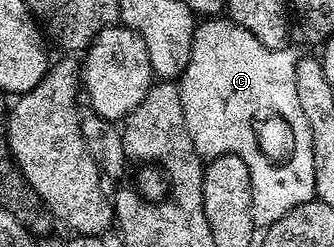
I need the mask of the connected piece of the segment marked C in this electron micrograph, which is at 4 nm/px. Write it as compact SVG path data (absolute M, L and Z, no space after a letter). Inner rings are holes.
M203 19L195 26L189 63L177 81L185 127L200 158L232 153L245 161L252 181L252 215L259 227L277 223L277 219L289 215L293 207L316 200L313 135L309 131L309 119L305 119L305 111L301 111L301 99L297 99L297 53L292 49L265 47L256 35L233 20ZM263 105L279 109L279 113L295 125L295 157L291 157L287 169L271 169L271 165L259 157L255 141L251 141L247 117L251 117L251 109L263 109Z

